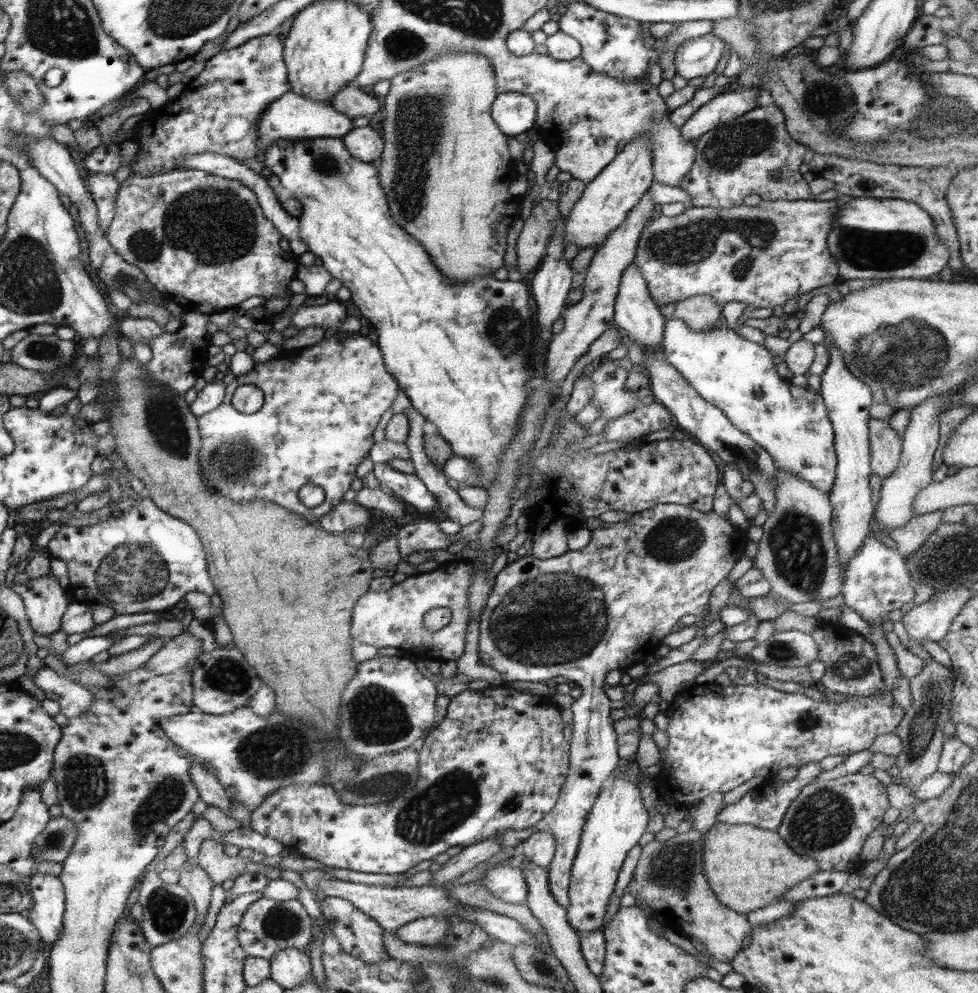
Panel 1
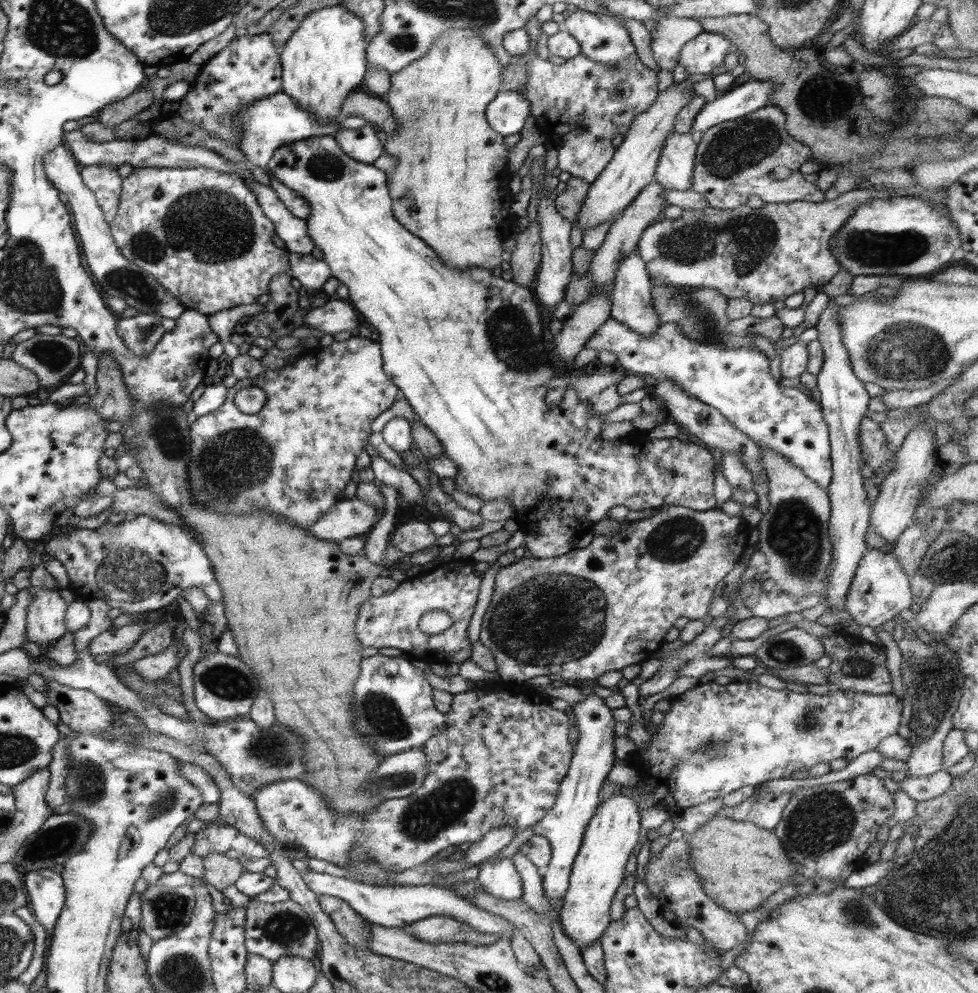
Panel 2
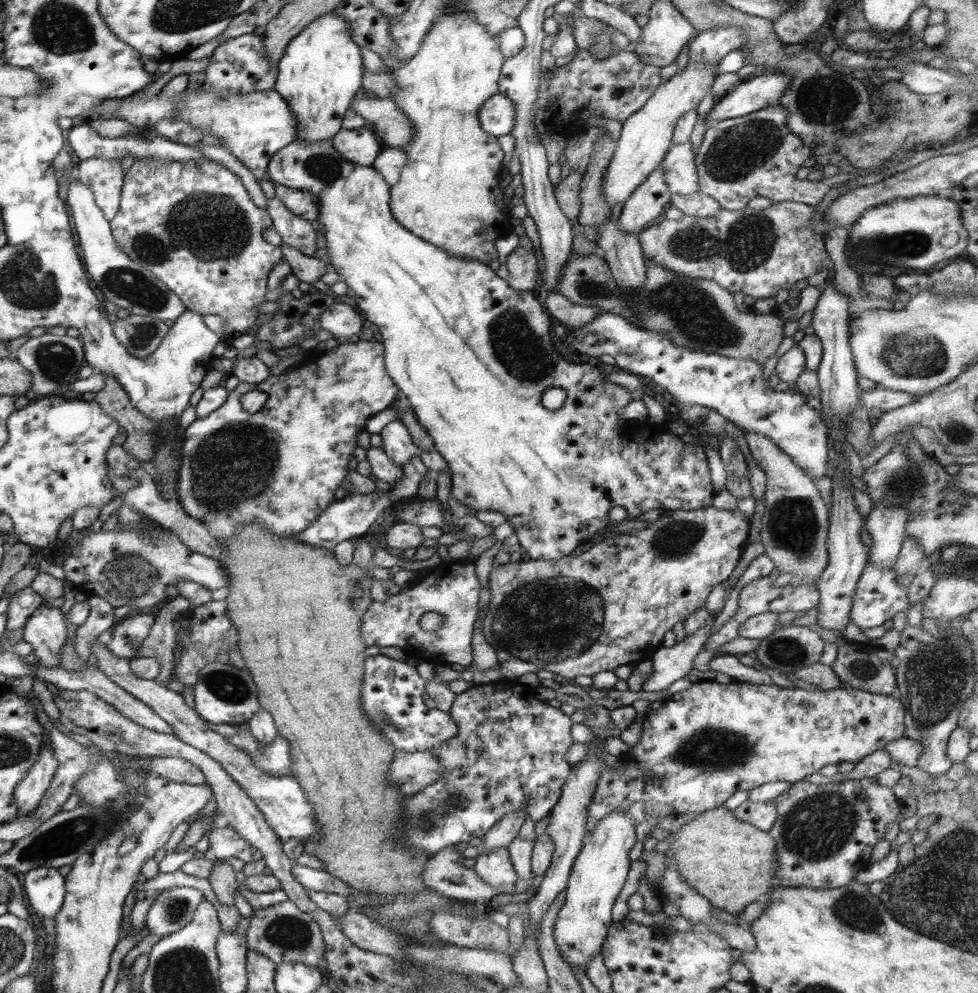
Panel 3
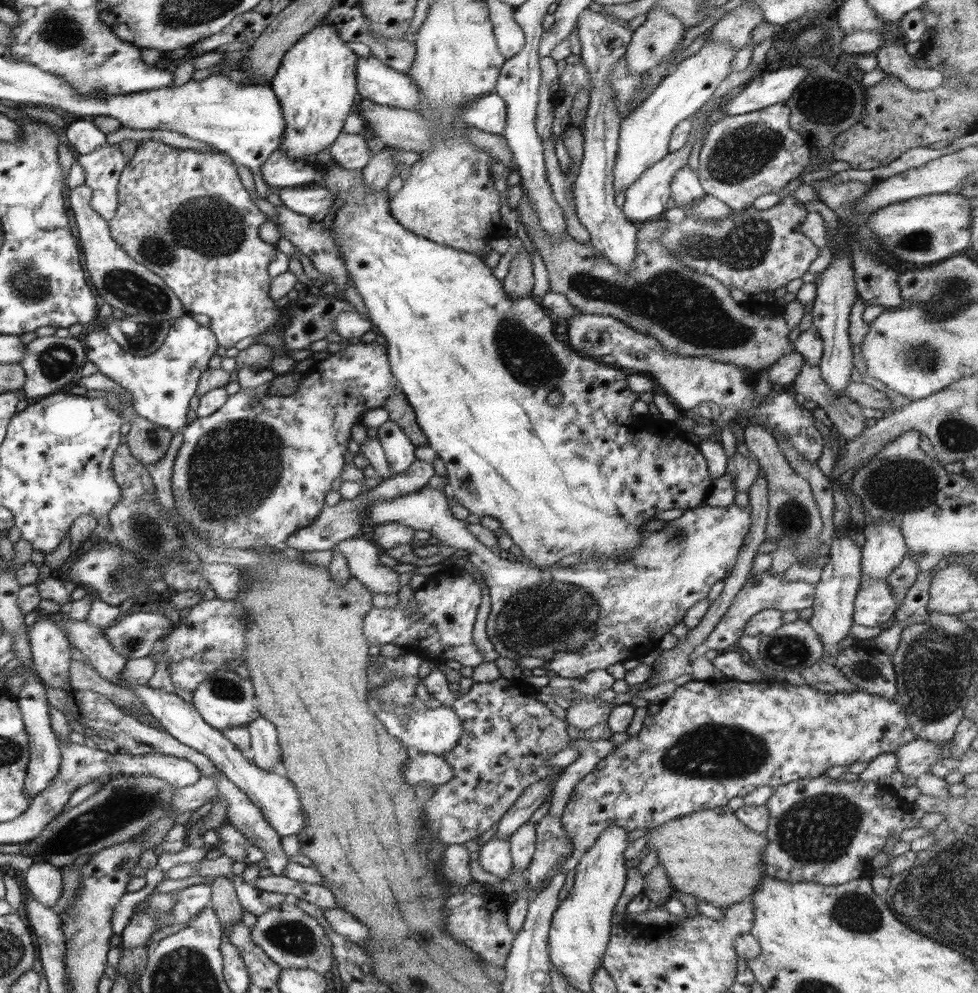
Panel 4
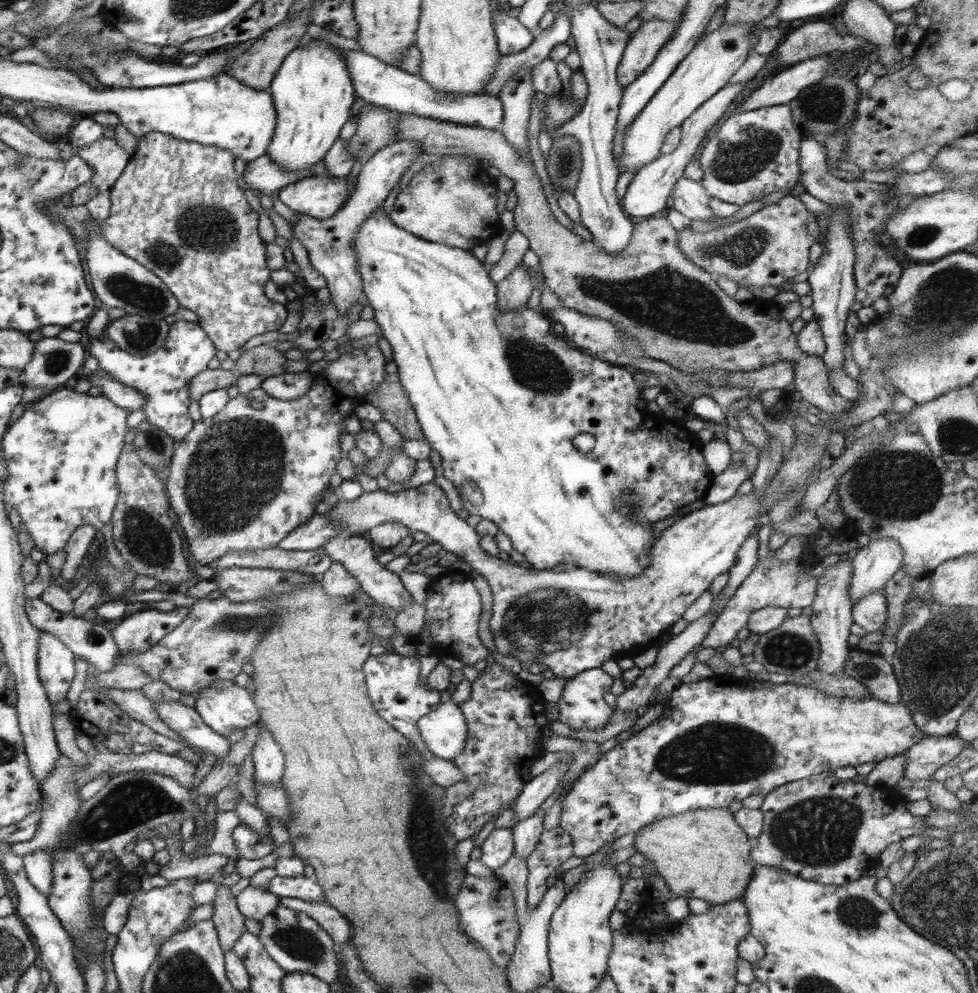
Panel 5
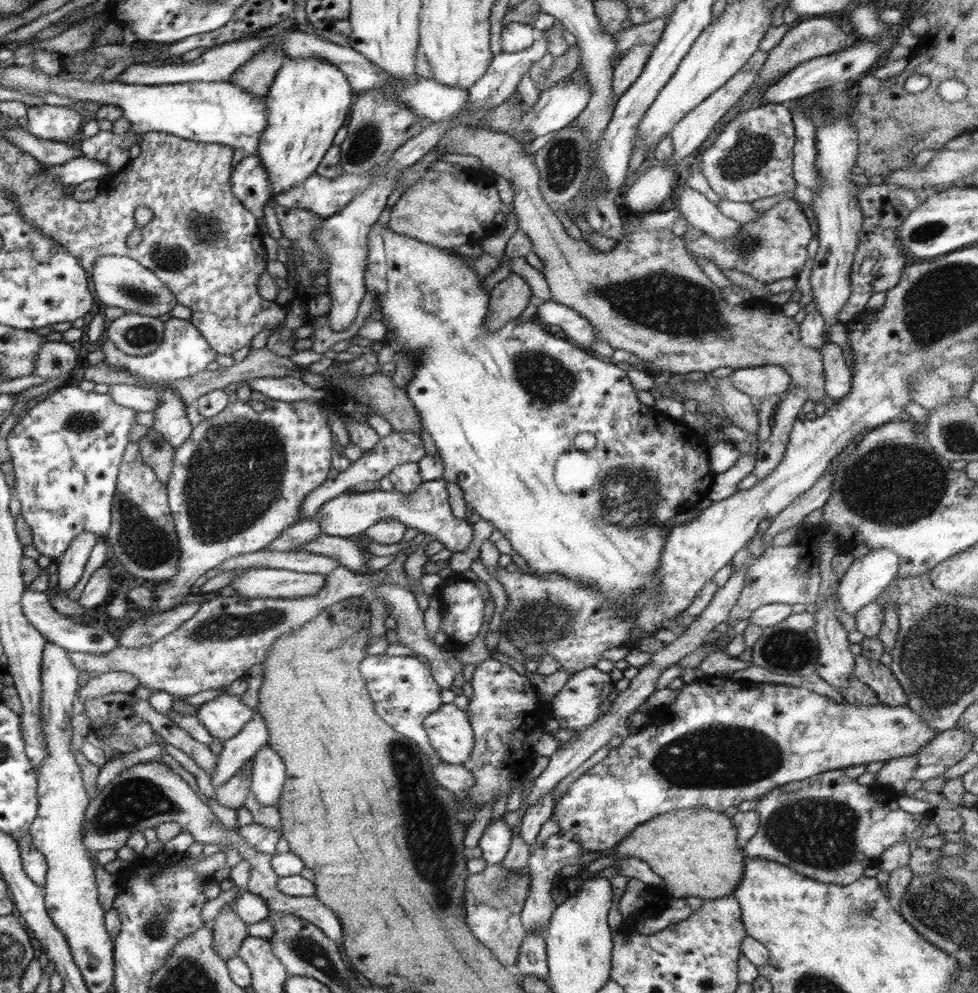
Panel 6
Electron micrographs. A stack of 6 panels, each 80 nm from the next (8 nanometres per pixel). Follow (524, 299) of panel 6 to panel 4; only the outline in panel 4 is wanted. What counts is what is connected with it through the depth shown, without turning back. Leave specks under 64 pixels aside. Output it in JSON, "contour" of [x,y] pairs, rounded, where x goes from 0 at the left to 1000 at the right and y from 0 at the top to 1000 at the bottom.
{"contour":[[[538,251],[532,252],[521,263],[521,273],[512,283],[515,294],[519,300],[530,302],[544,296],[544,289],[547,286],[545,277],[545,266]]]}

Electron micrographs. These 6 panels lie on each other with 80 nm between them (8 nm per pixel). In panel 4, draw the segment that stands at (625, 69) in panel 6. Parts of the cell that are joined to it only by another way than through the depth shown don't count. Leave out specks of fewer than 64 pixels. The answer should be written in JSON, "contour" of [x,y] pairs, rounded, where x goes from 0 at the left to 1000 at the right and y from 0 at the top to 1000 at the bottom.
{"contour":[[[678,8],[666,9],[661,21],[645,33],[639,54],[643,74],[656,75],[691,54],[702,28]]]}

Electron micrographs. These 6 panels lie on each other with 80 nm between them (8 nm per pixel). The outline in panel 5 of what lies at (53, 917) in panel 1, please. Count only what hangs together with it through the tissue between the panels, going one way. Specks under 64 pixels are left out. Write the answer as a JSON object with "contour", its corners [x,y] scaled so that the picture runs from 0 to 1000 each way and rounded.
{"contour":[[[36,856],[24,862],[24,873],[29,886],[47,904],[51,904],[51,898],[53,898],[53,869],[52,862],[42,856]]]}

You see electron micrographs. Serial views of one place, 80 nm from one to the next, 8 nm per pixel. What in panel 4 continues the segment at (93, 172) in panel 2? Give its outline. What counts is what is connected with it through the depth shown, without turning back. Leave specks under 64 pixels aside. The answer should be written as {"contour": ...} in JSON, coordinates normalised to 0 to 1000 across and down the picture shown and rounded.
{"contour":[[[109,144],[97,153],[79,157],[79,169],[88,175],[86,185],[94,193],[92,206],[106,222],[111,223],[121,210],[121,184],[128,171],[129,159],[121,145]]]}

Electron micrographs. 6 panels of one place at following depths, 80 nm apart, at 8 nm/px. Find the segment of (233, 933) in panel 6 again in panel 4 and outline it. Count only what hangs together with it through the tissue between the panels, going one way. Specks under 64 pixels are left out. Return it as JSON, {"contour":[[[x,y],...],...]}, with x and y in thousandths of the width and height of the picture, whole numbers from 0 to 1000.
{"contour":[[[219,883],[219,887],[215,890],[216,913],[221,917],[228,933],[228,945],[232,945],[229,935],[247,925],[248,914],[243,907],[238,888],[232,883]]]}

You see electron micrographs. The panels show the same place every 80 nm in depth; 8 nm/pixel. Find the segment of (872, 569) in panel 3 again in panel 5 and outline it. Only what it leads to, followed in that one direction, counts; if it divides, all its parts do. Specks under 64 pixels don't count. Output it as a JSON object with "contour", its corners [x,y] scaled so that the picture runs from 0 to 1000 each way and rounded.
{"contour":[[[895,594],[873,606],[871,623],[887,637],[901,635],[908,624],[908,608],[903,594]]]}

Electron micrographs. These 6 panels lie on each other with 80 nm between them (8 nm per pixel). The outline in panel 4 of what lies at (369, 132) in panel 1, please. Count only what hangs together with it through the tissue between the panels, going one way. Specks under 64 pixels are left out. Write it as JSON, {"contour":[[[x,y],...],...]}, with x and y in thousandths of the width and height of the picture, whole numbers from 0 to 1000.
{"contour":[[[350,132],[336,151],[342,164],[350,170],[369,171],[380,161],[384,149],[384,144],[376,143],[370,134],[360,136]]]}

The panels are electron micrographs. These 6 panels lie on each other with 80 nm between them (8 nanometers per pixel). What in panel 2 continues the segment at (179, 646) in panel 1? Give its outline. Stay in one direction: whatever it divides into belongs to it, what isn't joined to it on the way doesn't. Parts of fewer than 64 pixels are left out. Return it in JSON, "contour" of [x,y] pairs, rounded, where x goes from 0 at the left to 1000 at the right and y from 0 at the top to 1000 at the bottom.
{"contour":[[[176,647],[170,655],[155,661],[139,665],[136,668],[136,677],[139,677],[145,684],[162,686],[168,684],[178,673],[180,673],[181,659],[183,658],[183,647]]]}

